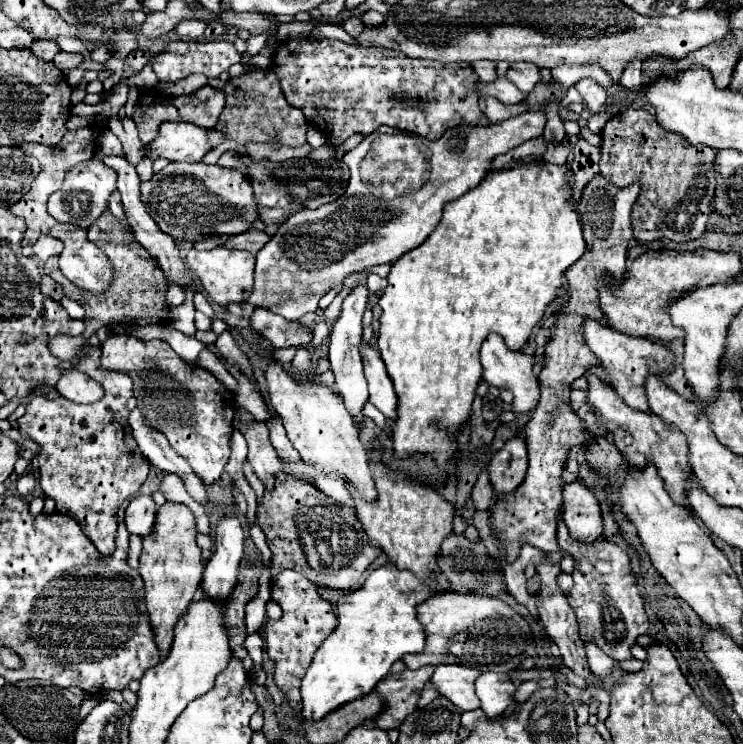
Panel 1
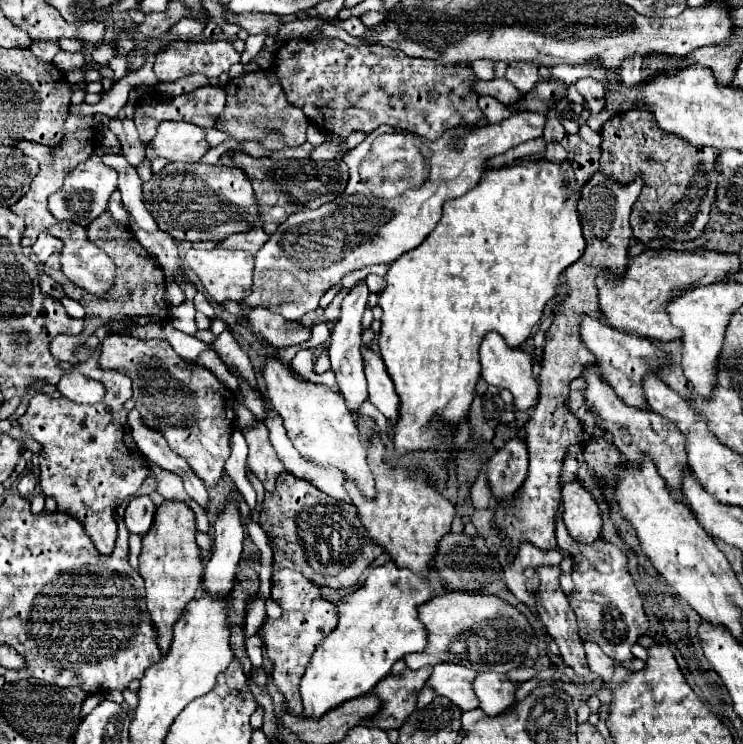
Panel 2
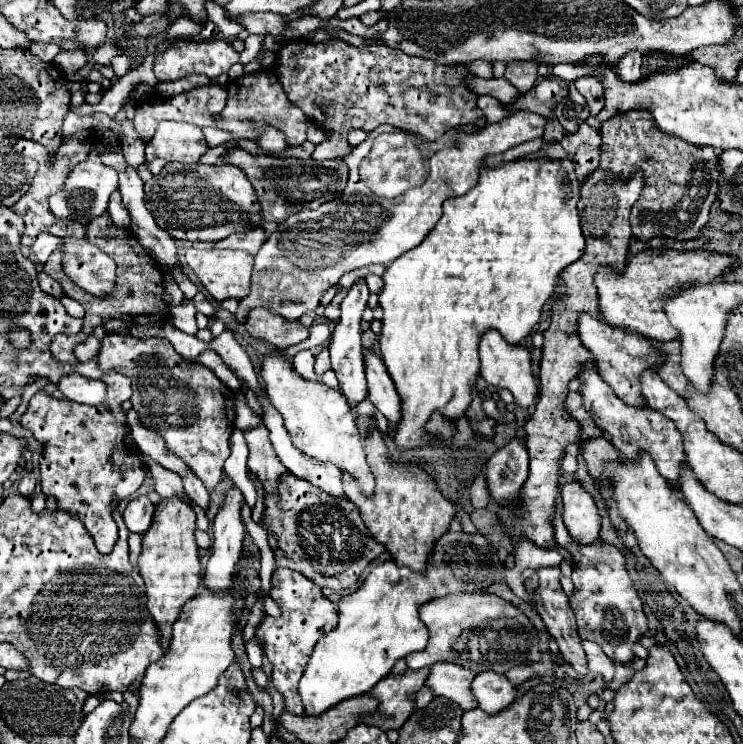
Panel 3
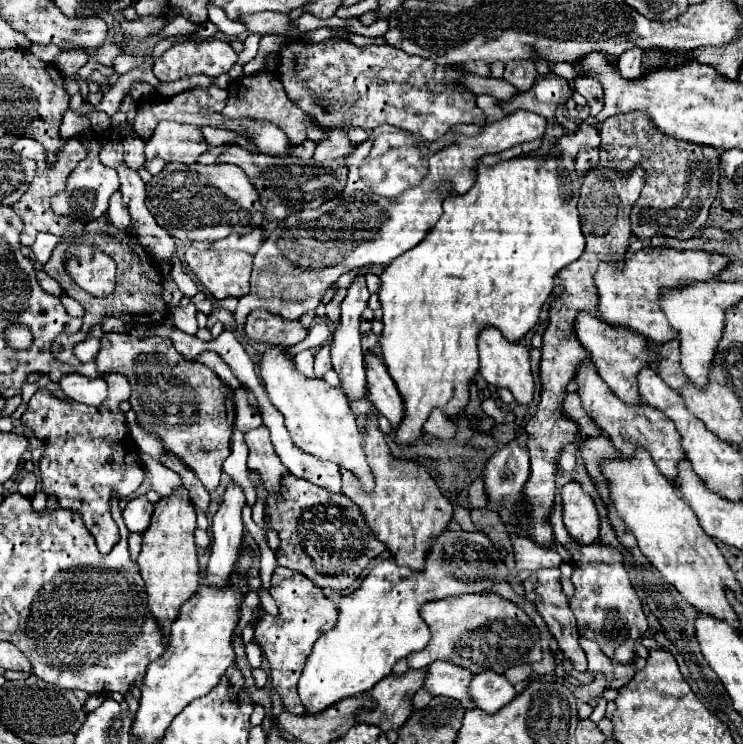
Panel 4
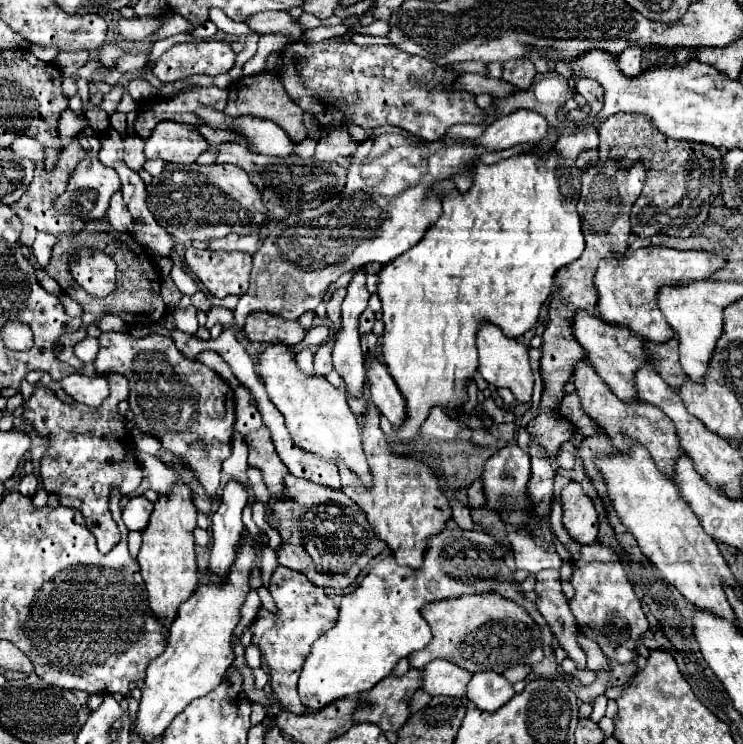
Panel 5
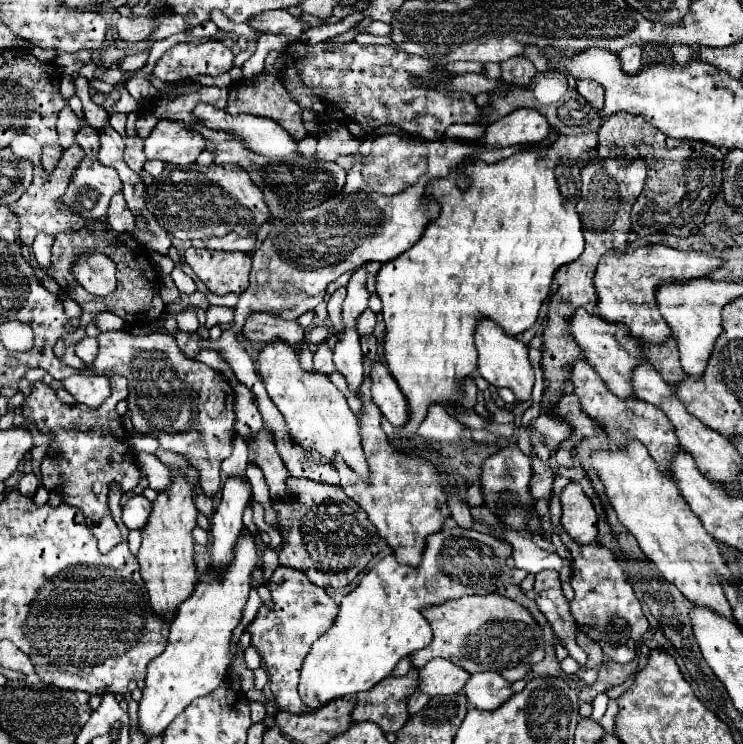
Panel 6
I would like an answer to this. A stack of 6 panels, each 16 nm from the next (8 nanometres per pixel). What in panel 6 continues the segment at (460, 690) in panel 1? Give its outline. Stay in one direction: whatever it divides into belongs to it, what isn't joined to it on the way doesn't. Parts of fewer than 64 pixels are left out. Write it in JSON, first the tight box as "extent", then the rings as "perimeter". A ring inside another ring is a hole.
{"extent":[418,658,468,696],"perimeter":[[[434,658],[426,664],[426,668],[418,670],[418,692],[428,696],[454,694],[464,688],[468,680],[468,672],[458,668],[446,658]]]}

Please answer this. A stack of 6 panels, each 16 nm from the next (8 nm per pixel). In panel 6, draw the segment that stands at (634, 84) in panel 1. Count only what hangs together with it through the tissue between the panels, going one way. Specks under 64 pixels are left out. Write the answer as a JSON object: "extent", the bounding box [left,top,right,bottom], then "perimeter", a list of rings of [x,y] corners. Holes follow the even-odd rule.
{"extent":[618,44,642,74],"perimeter":[[[632,44],[632,46],[620,50],[618,56],[620,56],[620,60],[622,60],[622,68],[624,68],[624,72],[634,74],[634,72],[640,70],[640,66],[642,66],[642,58],[640,58],[640,54],[642,54],[642,50],[640,50],[638,44]]]}

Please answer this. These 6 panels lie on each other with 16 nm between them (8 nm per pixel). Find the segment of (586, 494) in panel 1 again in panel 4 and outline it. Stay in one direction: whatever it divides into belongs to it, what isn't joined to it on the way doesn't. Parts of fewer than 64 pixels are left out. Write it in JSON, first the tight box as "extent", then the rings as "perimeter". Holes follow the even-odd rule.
{"extent":[562,482,600,544],"perimeter":[[[568,482],[562,492],[562,510],[564,510],[564,526],[568,534],[578,544],[592,544],[598,538],[600,518],[592,498],[582,490],[578,482]]]}

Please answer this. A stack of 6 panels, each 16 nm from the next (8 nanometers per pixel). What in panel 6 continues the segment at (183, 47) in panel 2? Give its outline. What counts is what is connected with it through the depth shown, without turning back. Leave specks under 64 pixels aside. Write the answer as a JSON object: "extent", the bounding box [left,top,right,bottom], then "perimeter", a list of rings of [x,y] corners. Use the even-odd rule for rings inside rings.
{"extent":[154,42,234,82],"perimeter":[[[182,42],[170,48],[154,68],[154,76],[164,82],[176,82],[190,76],[210,74],[218,76],[232,68],[234,54],[220,42],[192,44]]]}

